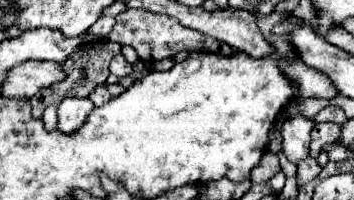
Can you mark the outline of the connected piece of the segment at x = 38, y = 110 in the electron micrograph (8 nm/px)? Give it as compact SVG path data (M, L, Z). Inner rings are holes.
M103 38L103 40L95 42L95 44L85 46L85 48L79 50L79 52L73 52L62 64L63 70L66 73L65 80L63 80L63 82L57 82L57 84L53 84L53 86L41 88L41 90L31 98L33 118L41 118L41 116L43 116L43 110L45 110L47 106L59 104L63 98L69 98L69 96L77 96L78 98L88 97L96 86L106 82L110 74L109 62L111 62L119 52L121 52L121 44L115 44L115 42L111 42L109 38Z

